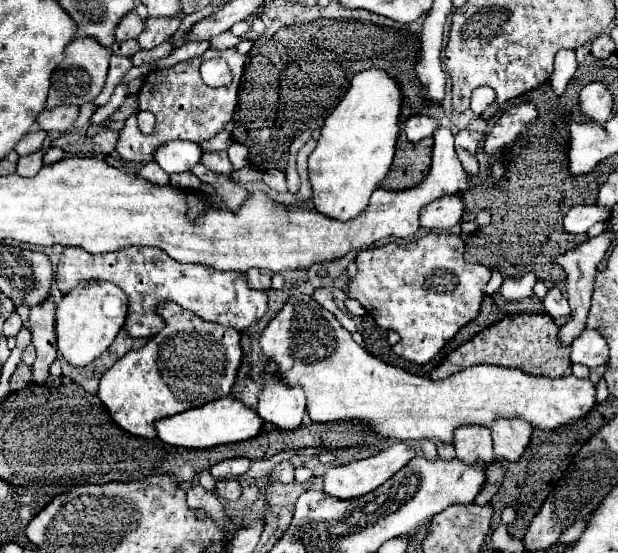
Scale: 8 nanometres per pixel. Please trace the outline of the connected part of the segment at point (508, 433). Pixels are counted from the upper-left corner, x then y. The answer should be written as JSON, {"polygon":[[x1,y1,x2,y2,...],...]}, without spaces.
{"polygon":[[498,418,498,422,494,422,490,430,492,430,496,458,508,462,516,462,522,456,532,436,532,426,528,422,522,422,520,418,512,418,512,420]]}

